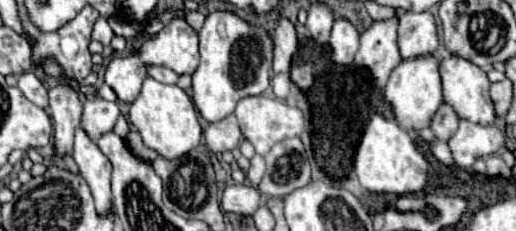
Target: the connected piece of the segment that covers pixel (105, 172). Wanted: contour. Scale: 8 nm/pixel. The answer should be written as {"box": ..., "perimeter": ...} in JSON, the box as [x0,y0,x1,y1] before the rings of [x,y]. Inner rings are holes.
{"box":[73,129,113,213],"perimeter":[[[83,129],[75,131],[73,159],[79,165],[81,177],[91,187],[97,213],[111,211],[111,207],[113,207],[111,205],[111,187],[109,187],[111,163],[109,163],[109,159],[105,159],[101,149],[89,139],[89,135],[85,135]]]}

